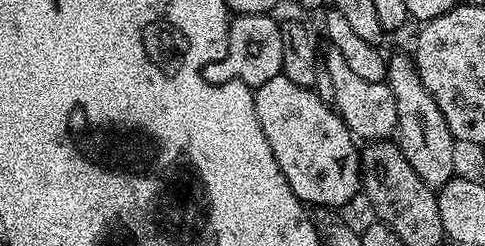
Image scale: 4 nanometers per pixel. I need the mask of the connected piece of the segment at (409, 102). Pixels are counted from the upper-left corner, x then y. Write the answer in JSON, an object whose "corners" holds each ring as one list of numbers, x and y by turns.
{"corners":[[396,54,387,59,387,84,390,92,394,92,394,108,398,108,398,124,395,137,402,156,410,160,410,168,418,172,418,176,427,186,439,188,454,177,453,151,456,139,453,138,450,128,446,124,446,116,434,104,434,96,426,92,426,84,416,71,416,63,411,57]]}

